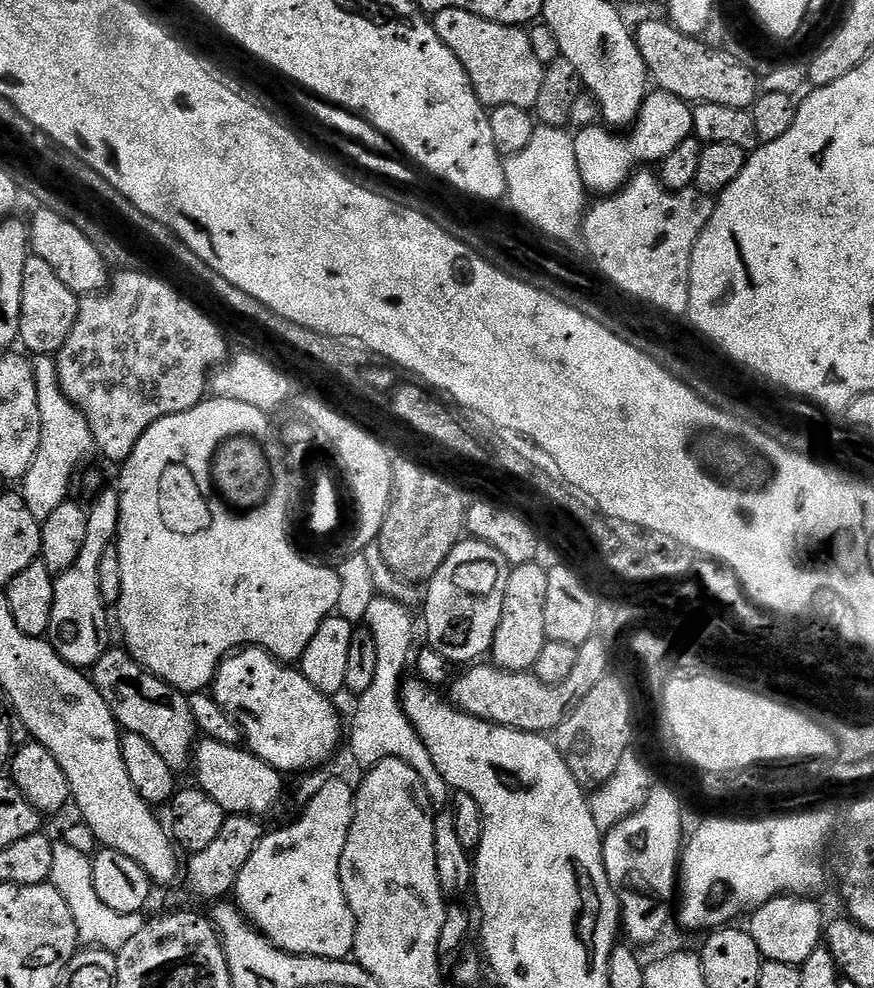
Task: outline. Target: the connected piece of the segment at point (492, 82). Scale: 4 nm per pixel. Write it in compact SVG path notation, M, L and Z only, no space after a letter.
M442 10L435 13L434 23L438 38L454 50L485 108L522 106L535 109L546 66L534 55L525 29L498 26L498 22L474 18L474 14L466 14L466 10Z

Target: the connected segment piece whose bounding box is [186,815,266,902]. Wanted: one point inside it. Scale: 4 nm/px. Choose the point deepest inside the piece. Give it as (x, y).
(213, 873)

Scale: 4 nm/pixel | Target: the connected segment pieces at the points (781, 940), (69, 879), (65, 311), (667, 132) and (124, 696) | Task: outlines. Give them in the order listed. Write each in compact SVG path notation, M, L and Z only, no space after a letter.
M776 896L751 913L750 931L765 960L802 965L816 948L821 947L826 932L826 919L816 902L815 899L799 896Z
M63 840L54 842L53 869L49 883L56 888L62 898L66 899L74 915L77 941L84 946L97 946L103 951L119 952L126 946L146 922L143 913L135 912L130 915L118 914L105 906L95 893L93 880L92 859L70 846Z
M29 255L26 270L22 274L22 314L20 315L19 343L36 356L52 356L70 338L74 322L78 318L80 300L75 292L54 274L54 266L42 262L42 258Z
M653 91L646 96L640 115L636 117L628 133L628 140L620 136L624 134L617 134L604 126L581 128L575 133L574 154L578 158L582 182L589 193L600 192L596 194L601 197L611 196L632 179L639 160L653 163L652 165L664 160L666 154L670 154L670 150L674 150L688 136L693 135L692 108L687 100L680 100L674 94Z
M120 646L109 647L108 652L98 658L98 662L90 669L90 679L124 732L133 732L146 738L146 742L158 750L158 755L166 761L166 766L170 766L172 772L183 774L187 768L189 771L194 745L198 740L198 729L191 699L185 693L177 692L174 686L146 672Z

